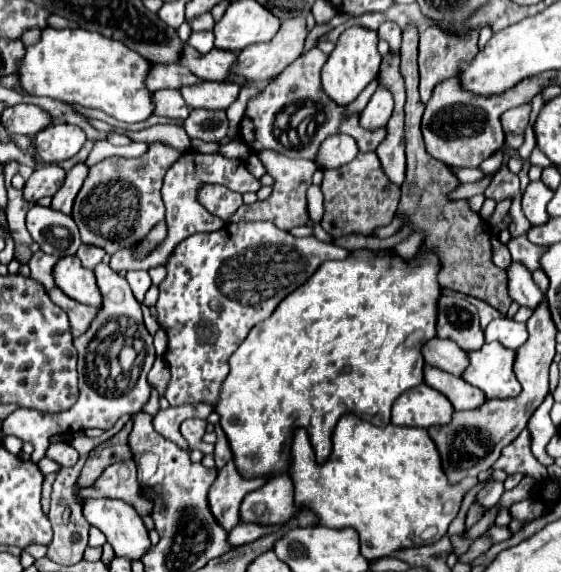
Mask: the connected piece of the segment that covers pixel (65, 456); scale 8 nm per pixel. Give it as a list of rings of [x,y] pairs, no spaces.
[[[58,441],[58,443],[50,443],[46,457],[56,461],[60,467],[72,467],[78,461],[78,451],[70,443]]]

